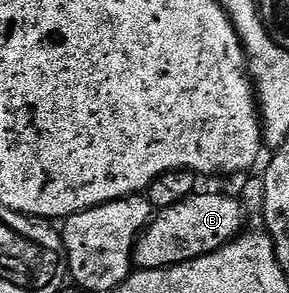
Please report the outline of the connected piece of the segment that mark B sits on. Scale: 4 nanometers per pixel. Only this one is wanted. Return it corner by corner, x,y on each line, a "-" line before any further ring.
194,193
179,205
157,211
148,227
141,232
133,248
133,261
140,270
163,269
215,253
246,230
246,204
229,195
201,195

